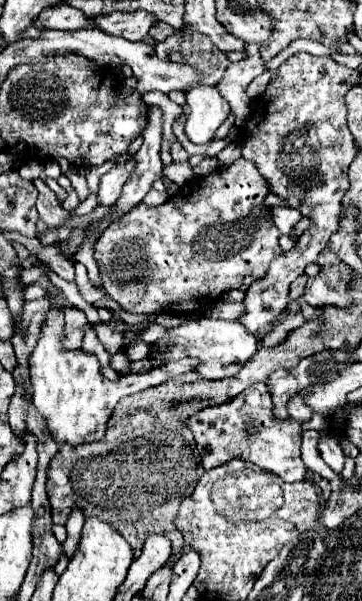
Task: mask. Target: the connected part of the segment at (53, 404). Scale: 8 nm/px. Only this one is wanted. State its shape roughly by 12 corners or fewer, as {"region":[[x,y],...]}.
{"region":[[63,296],[29,356],[33,404],[57,444],[99,440],[113,408],[197,358],[111,382],[95,355],[63,348]]}

